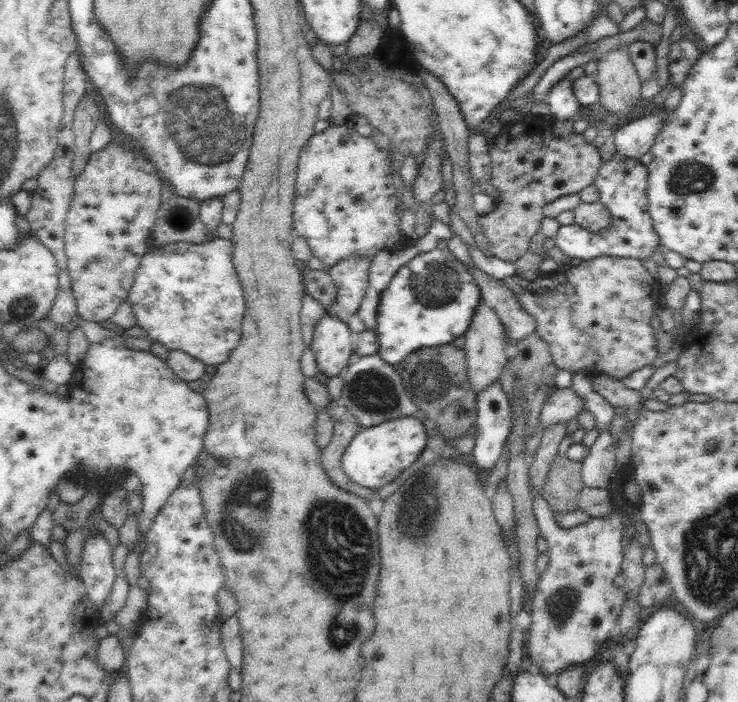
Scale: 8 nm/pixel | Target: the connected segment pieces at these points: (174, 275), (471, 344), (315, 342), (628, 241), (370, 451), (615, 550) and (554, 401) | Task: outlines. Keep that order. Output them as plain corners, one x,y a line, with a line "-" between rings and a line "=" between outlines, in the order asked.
217,238
217,240
212,240
210,244
200,245
195,242
180,241
172,242
171,245
156,246
155,250
148,249
136,269
128,300
131,302
132,312
136,318
137,333
146,335
151,342
160,342
170,351
180,349
194,358
198,357
205,365
222,364
238,346
240,339
243,337
242,323
244,321
244,313
246,313
246,300
239,276
236,269
233,268
233,244
231,240
=
480,299
480,306
472,317
469,329
464,334
466,341
463,348
466,352
467,375
476,394
487,389
493,382
501,380
501,374
506,369
509,361
509,352
507,351
509,347
506,346
504,339
505,332
505,326
502,324
500,317
486,302
=
326,312
320,322
317,322
309,346
314,353
318,371
329,377
343,374
355,357
354,337
347,322
342,322
337,316
=
619,152
615,153
612,160
602,162
600,171
594,179
594,184
600,191
600,202
609,208
613,216
610,226
592,233
576,223
572,225
560,224
555,245
564,251
566,256
590,260
602,255
651,258
659,244
659,236
653,225
649,213
647,197
648,168
641,164
640,159
630,159
=
411,414
391,418
376,426
360,428
342,455
341,463
349,479
360,486
376,490
398,478
403,470
412,467
426,446
427,430
423,420
424,416
=
531,488
531,493
539,535
548,543
550,561
540,576
533,611
528,614
528,656
535,671
545,675
560,674
590,660
617,628
626,591
615,585
615,578
621,572
622,535
632,513
619,502
608,519
594,517
586,524
564,529
555,524
545,497
535,488
=
573,388
558,389
544,402
540,402
539,422
544,426
554,423
566,423
571,418
577,417
585,408
584,399
578,396

